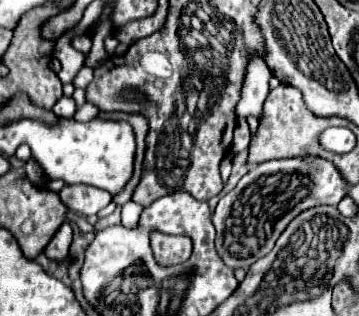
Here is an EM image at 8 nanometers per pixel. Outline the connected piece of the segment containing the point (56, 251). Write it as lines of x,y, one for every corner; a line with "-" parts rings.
63,222
63,224
59,226
59,230
55,232
55,236
51,238
51,242
45,246
45,250
43,250
45,256
47,256
49,260
57,262
57,264
63,264
65,258
67,258
67,254
69,254
71,236
73,236
73,232
71,232
69,222

